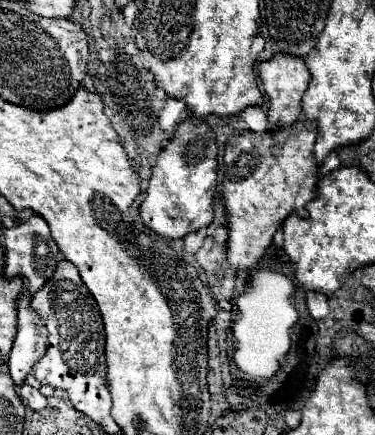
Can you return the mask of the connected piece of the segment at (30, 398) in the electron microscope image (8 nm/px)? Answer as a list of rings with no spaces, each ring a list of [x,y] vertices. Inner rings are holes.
[[[23,385],[21,387],[21,399],[33,409],[33,411],[41,411],[43,407],[47,407],[47,399],[39,393],[39,389],[33,389],[29,385]]]

